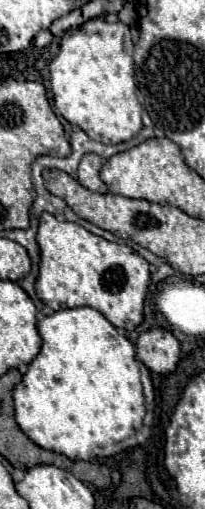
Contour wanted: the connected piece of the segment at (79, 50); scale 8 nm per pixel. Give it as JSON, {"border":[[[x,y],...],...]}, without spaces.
{"border":[[[91,18],[79,28],[67,30],[61,38],[61,48],[55,60],[49,66],[51,72],[51,90],[57,112],[69,122],[87,132],[87,136],[95,142],[103,144],[119,144],[131,140],[141,128],[143,106],[137,98],[137,84],[133,72],[133,40],[129,26],[123,22],[107,22],[103,18]]]}

